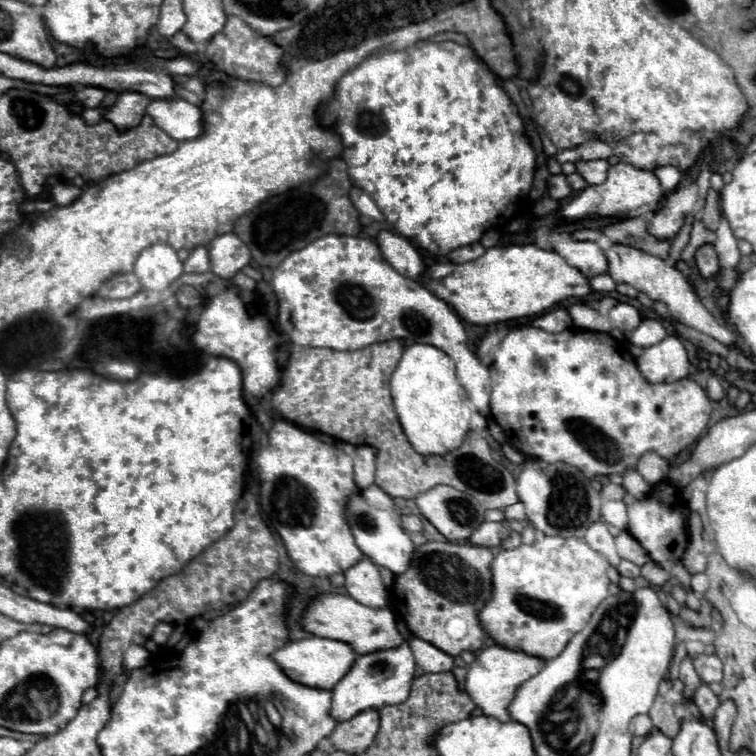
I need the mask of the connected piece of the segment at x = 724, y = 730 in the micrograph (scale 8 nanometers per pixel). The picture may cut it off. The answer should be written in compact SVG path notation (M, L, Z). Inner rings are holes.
M726 700L718 706L714 718L712 718L712 728L720 740L720 748L722 752L728 750L728 740L730 740L730 730L732 730L732 722L734 722L734 702L732 700Z

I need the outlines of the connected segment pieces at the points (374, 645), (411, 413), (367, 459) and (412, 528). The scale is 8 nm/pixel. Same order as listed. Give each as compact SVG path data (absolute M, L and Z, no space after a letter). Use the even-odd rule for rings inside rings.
M322 594L320 598L312 600L302 624L308 632L322 636L322 638L332 638L332 640L342 640L348 642L356 654L372 654L378 650L388 650L388 648L398 648L404 638L398 632L394 612L390 608L368 608L354 598L346 594Z
M430 344L408 346L390 378L390 390L402 430L418 454L442 456L464 442L468 434L460 406L464 400L464 388L456 378L454 362L442 350Z
M360 446L356 458L354 458L354 478L356 484L364 490L366 486L374 484L374 472L376 472L376 464L374 464L374 452L370 450L370 446Z
M414 514L402 516L402 526L404 526L406 532L422 532L422 520Z

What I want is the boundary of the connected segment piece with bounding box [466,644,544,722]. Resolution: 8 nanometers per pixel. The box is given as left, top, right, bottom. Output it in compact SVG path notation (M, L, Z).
M500 644L488 646L484 650L480 650L480 654L476 654L476 660L468 666L468 674L466 674L466 692L470 694L470 698L474 700L474 704L478 708L482 708L482 712L486 716L494 716L500 722L508 722L510 714L508 714L508 706L514 700L516 690L530 680L540 668L544 661L538 656L530 656L526 652L520 650L512 650Z

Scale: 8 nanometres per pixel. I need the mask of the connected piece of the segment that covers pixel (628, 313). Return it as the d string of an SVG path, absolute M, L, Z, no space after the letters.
M616 304L612 310L610 310L610 320L612 320L612 324L618 328L618 330L622 330L622 332L632 332L632 330L636 330L638 328L638 324L642 322L642 318L640 318L640 312L634 308L634 306L630 306L630 304Z

